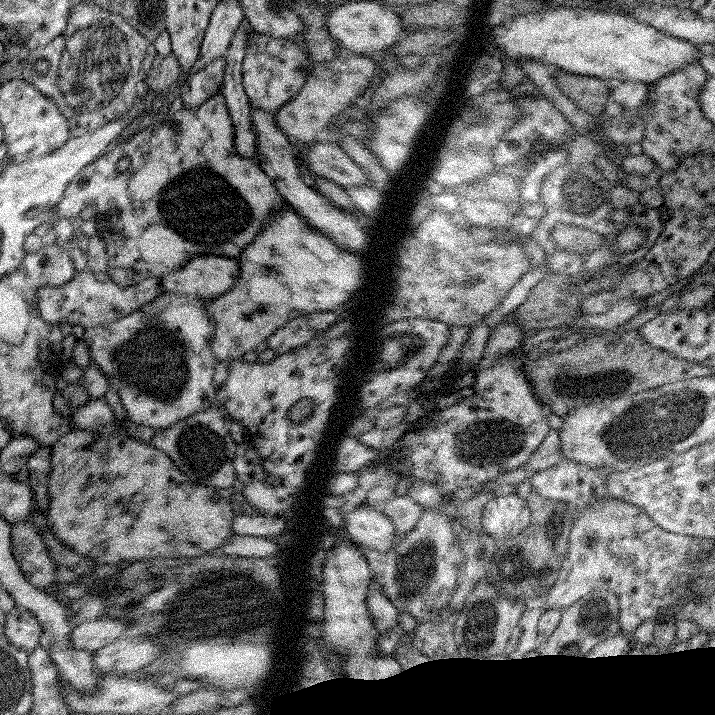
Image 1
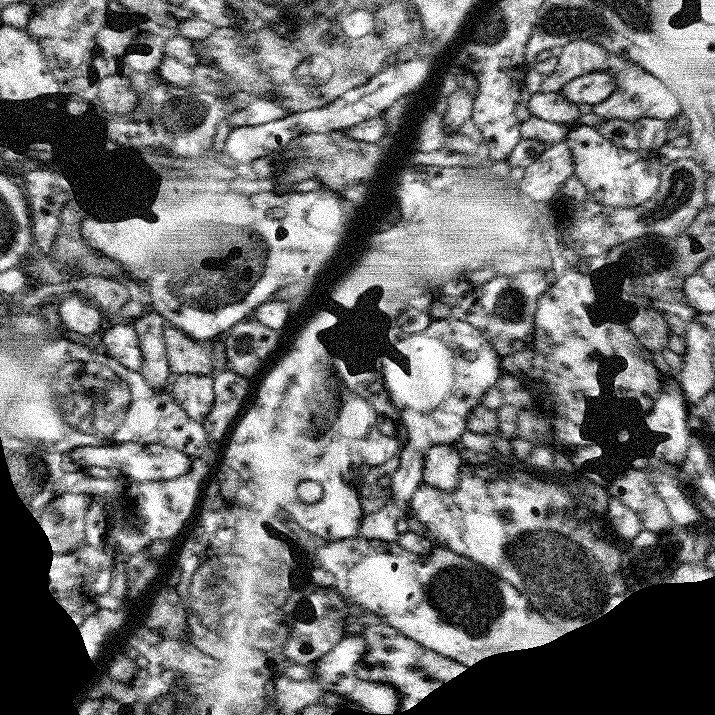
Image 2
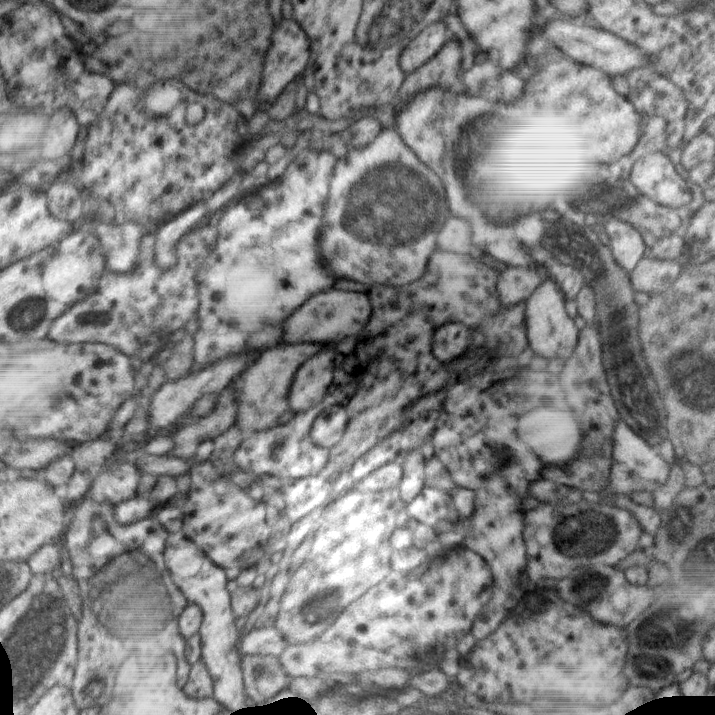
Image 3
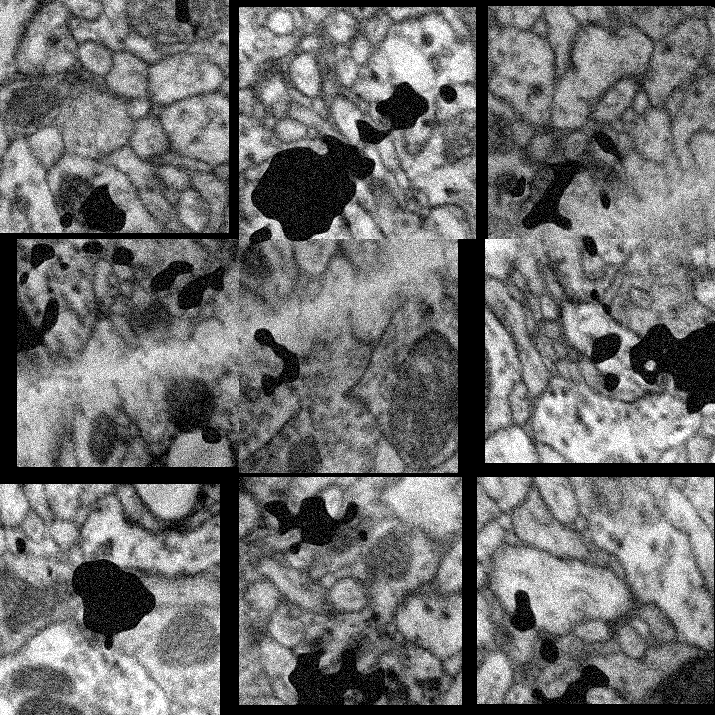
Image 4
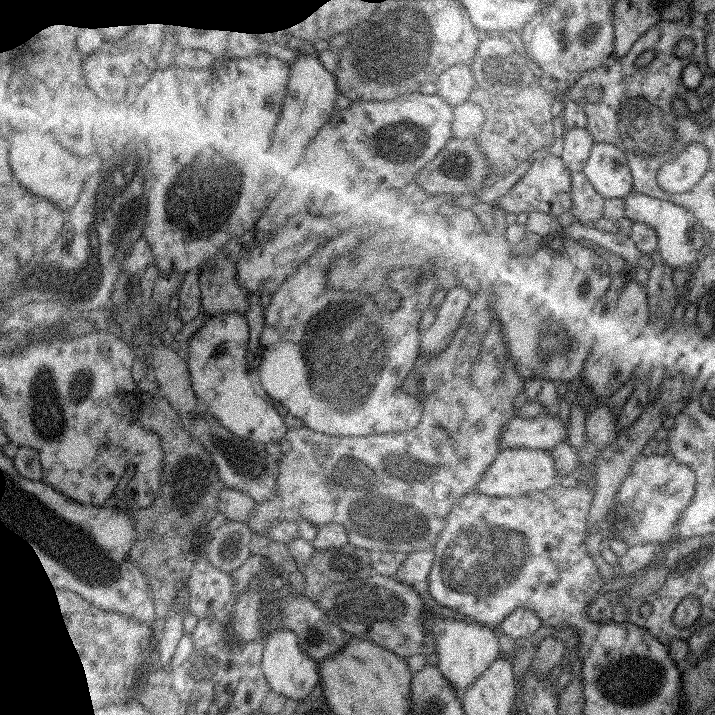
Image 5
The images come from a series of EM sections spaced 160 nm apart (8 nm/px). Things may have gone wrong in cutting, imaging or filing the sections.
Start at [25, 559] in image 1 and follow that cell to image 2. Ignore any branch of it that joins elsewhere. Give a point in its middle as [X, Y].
[699, 374]

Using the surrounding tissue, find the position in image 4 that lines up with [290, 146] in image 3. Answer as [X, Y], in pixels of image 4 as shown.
[544, 326]

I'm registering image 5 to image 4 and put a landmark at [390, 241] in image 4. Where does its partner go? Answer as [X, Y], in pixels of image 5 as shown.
[619, 456]

